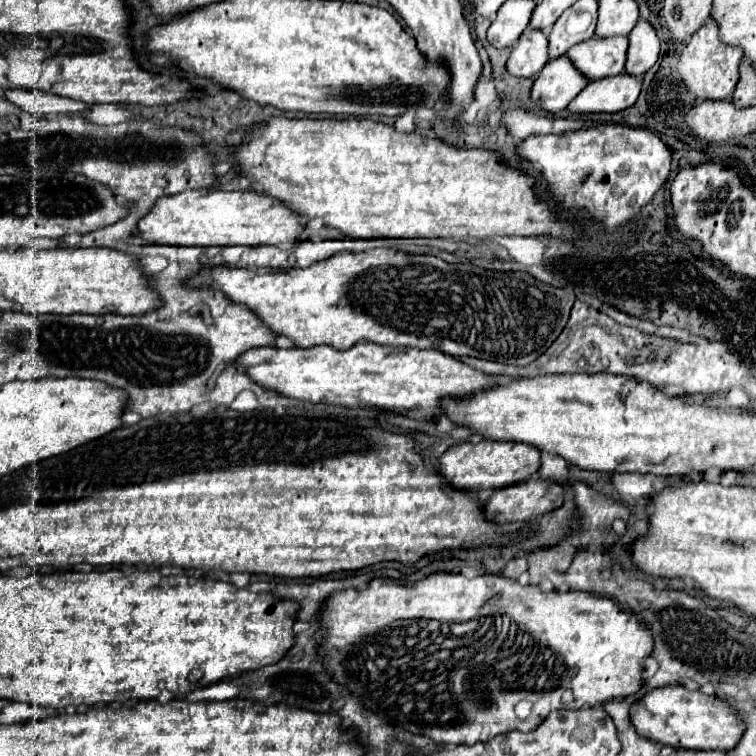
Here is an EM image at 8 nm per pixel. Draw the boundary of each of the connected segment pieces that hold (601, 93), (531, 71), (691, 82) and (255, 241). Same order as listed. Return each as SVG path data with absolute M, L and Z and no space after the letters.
M620 74L604 80L590 82L570 104L572 114L592 114L592 112L622 112L634 106L640 94L642 82L634 76Z
M526 28L516 46L512 48L512 54L508 58L508 72L518 78L530 78L538 76L538 72L548 62L548 38L542 30L530 30Z
M710 18L684 46L678 60L678 72L692 96L704 100L730 100L738 82L738 64L742 56L744 52L740 48L732 48L720 42L716 22Z
M184 190L180 194L162 196L156 200L154 208L146 216L138 220L136 238L148 244L176 244L176 246L228 246L228 244L242 244L242 246L260 246L260 244L274 244L280 248L292 248L300 238L298 234L304 228L304 220L288 210L282 202L248 192L224 192L224 190Z

